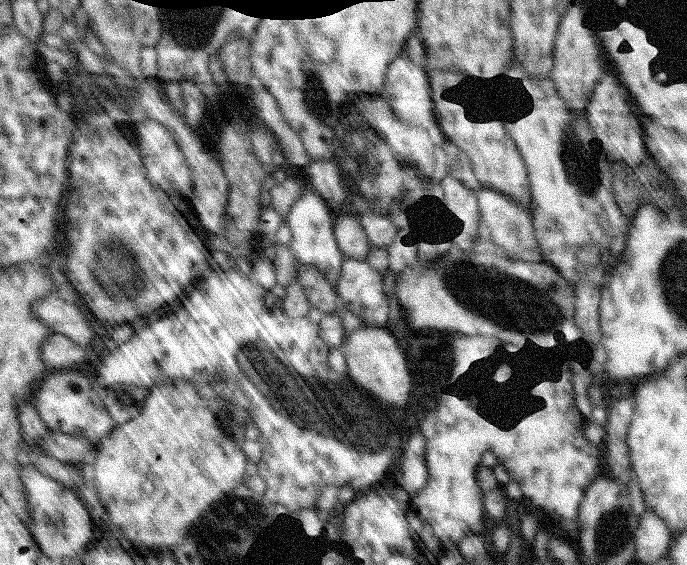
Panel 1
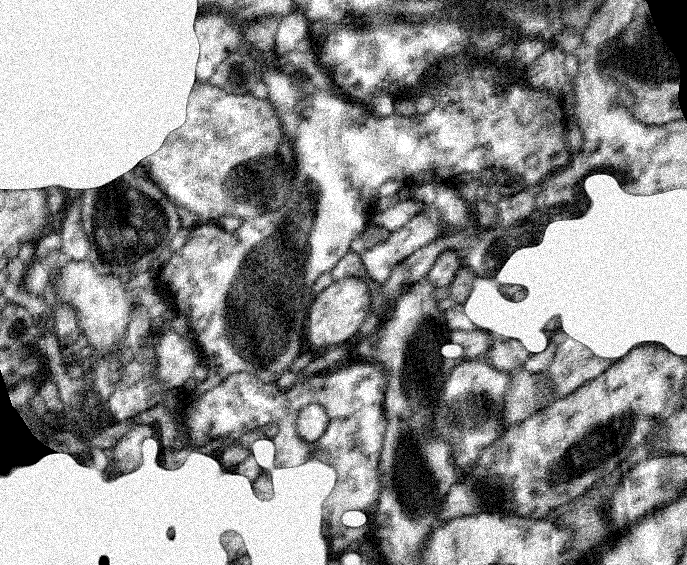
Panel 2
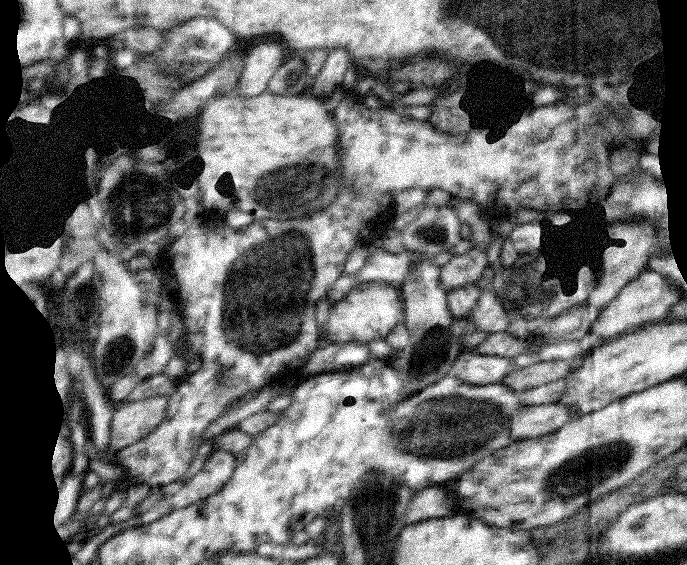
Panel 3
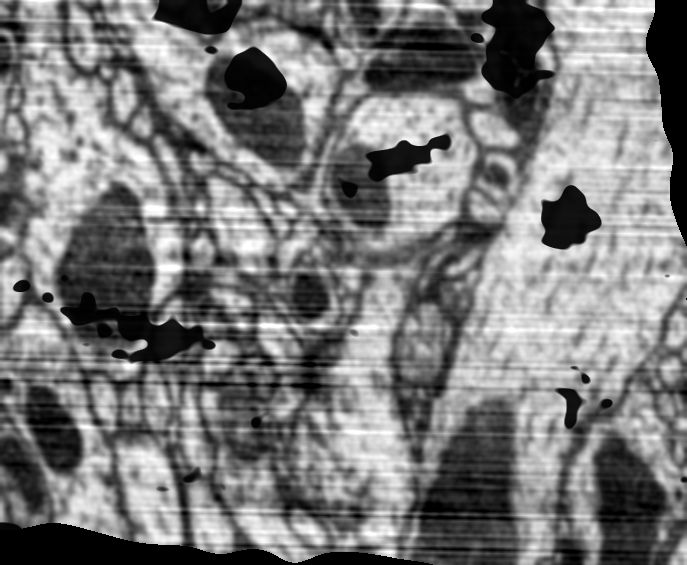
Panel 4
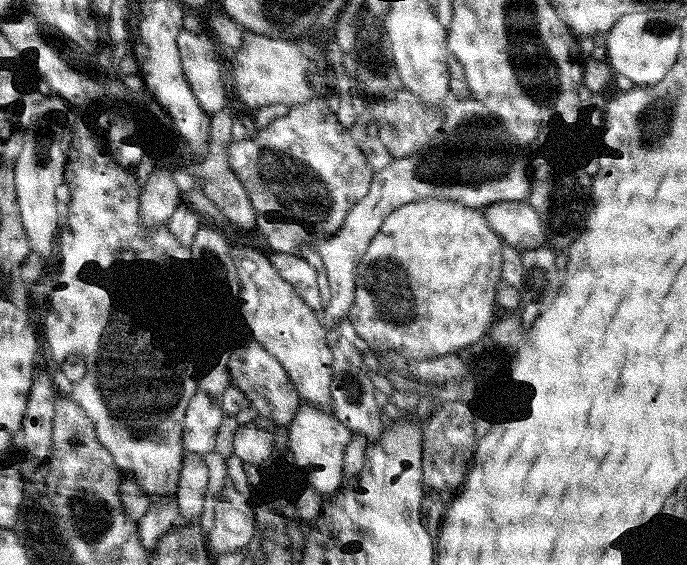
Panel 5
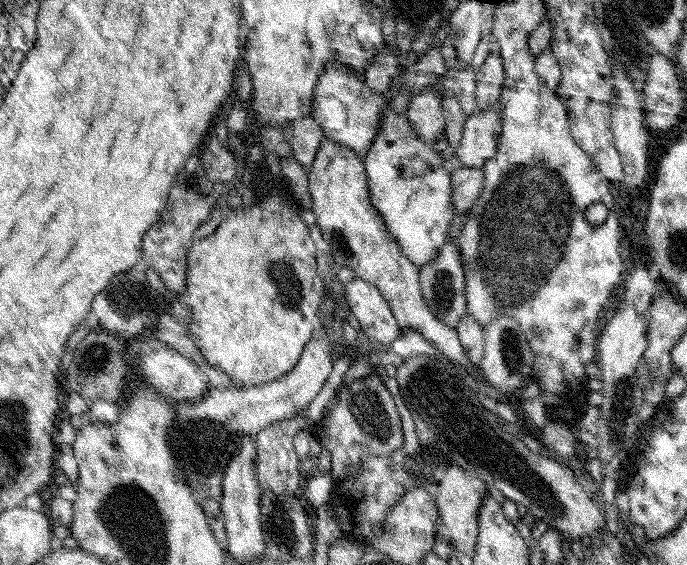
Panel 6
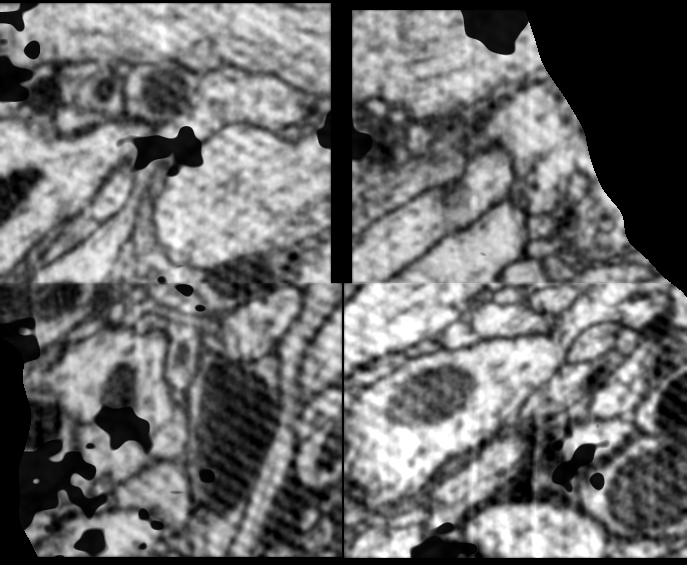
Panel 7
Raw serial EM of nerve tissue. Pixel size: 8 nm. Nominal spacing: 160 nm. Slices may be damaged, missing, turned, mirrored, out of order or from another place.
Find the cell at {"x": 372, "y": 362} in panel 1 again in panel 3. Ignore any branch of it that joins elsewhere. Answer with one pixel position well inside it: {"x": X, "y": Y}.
{"x": 369, "y": 313}

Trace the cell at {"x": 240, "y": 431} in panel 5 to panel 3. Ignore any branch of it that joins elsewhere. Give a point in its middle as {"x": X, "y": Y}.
{"x": 490, "y": 314}

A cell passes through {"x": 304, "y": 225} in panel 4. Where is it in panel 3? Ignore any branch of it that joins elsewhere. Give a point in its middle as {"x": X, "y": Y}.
{"x": 429, "y": 358}

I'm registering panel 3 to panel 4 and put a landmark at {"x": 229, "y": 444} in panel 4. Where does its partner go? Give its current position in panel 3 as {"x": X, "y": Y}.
{"x": 588, "y": 284}

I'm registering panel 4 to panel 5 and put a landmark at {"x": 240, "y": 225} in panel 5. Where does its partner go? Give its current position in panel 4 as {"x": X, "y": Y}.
{"x": 195, "y": 150}

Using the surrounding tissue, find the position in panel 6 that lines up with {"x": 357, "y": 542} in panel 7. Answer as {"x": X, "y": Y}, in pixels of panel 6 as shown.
{"x": 608, "y": 347}

